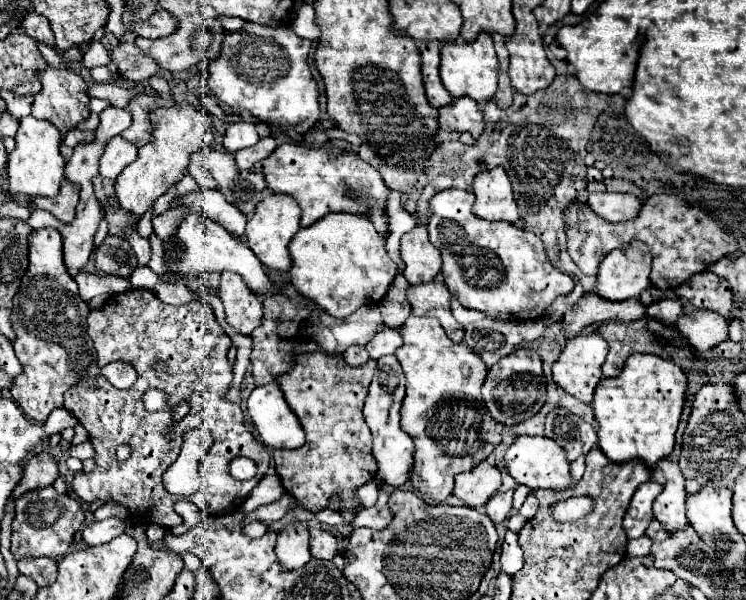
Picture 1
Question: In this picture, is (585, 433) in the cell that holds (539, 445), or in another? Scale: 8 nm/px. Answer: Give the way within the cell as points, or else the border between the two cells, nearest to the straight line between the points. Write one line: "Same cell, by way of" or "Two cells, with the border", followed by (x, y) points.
Two cells, with the border (544, 435), (547, 438), (554, 440), (559, 446), (561, 446), (561, 448), (564, 448), (568, 461), (572, 463)

